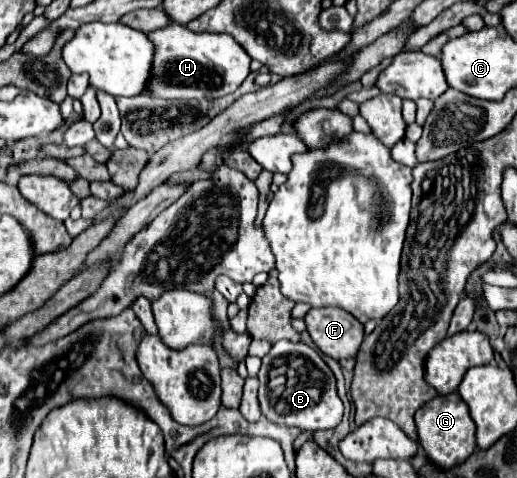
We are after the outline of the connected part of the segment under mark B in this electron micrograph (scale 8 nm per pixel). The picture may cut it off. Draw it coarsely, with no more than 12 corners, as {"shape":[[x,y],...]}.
{"shape":[[304,342],[262,358],[258,402],[276,424],[336,428],[336,378]]}

